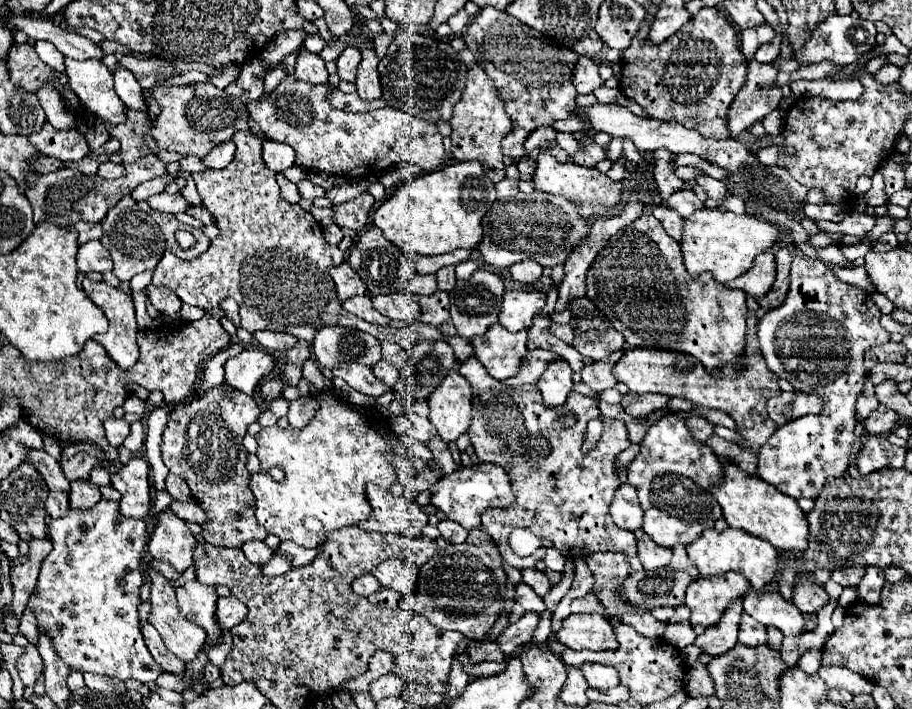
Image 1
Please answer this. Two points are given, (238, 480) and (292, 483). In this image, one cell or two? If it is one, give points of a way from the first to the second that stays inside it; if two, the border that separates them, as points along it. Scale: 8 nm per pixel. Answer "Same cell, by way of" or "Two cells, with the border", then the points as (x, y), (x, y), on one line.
Two cells, with the border (252, 475), (249, 488), (256, 498), (254, 513), (257, 522), (268, 533)

